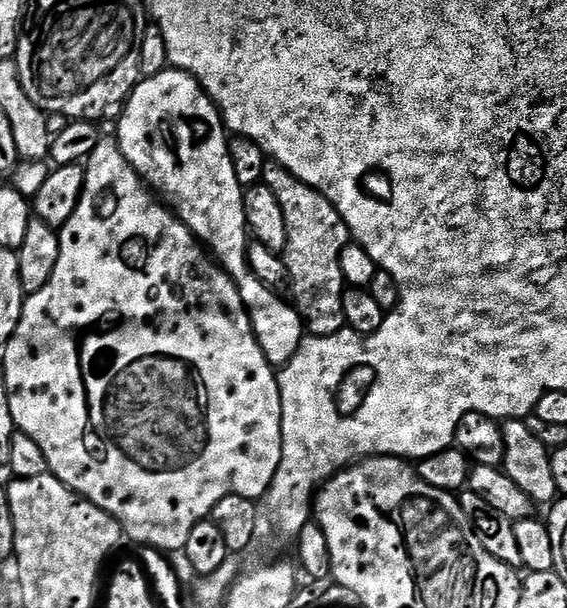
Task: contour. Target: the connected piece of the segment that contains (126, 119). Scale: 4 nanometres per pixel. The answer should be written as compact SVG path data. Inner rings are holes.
M167 67L159 75L138 81L133 94L120 110L117 123L115 140L127 163L131 163L133 170L150 190L158 194L161 192L166 197L164 200L168 208L175 211L175 216L183 224L190 227L205 225L204 240L209 240L213 245L243 247L250 242L249 224L245 218L245 189L239 179L235 179L235 163L231 163L229 150L230 134L225 128L221 112L193 76L183 69Z

